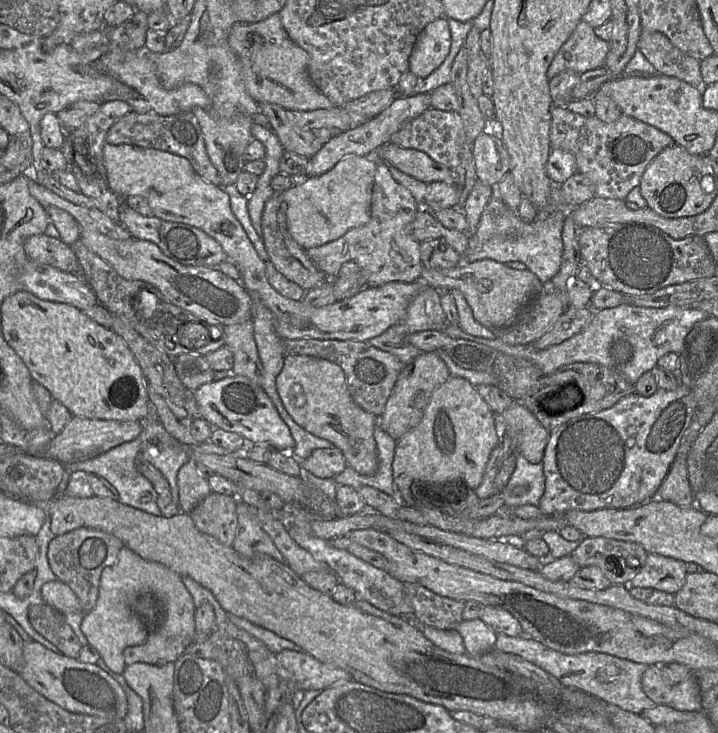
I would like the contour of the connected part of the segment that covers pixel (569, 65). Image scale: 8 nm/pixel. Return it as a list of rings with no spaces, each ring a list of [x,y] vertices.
[[[581,20],[562,45],[547,70],[549,80],[566,70],[582,73],[605,66],[610,43],[596,36],[594,28]]]

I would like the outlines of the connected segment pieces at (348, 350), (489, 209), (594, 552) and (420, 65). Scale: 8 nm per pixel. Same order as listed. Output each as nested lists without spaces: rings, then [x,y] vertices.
[[[292,339],[283,340],[282,348],[284,358],[305,355],[326,359],[339,365],[344,371],[349,392],[355,403],[377,417],[383,414],[397,378],[406,366],[393,354],[365,341]]]
[[[495,194],[485,206],[475,231],[478,250],[471,255],[462,255],[462,263],[481,259],[493,259],[501,263],[520,261],[544,284],[557,274],[561,266],[562,228],[567,211],[565,208],[547,208],[534,221],[523,222],[517,211],[507,208]]]
[[[586,536],[570,555],[581,568],[598,566],[613,585],[626,586],[648,558],[648,552],[638,543]]]
[[[447,18],[428,23],[419,34],[409,57],[409,71],[425,78],[447,57],[451,47],[451,33]]]

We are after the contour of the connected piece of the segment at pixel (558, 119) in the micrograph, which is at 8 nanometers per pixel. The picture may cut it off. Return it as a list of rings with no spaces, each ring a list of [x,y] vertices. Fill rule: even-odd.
[[[552,102],[550,143],[551,148],[562,149],[575,156],[577,172],[594,183],[597,197],[625,201],[628,193],[639,186],[651,161],[675,141],[658,128],[623,113],[615,122],[605,123],[595,115],[584,117],[564,106],[554,106]]]

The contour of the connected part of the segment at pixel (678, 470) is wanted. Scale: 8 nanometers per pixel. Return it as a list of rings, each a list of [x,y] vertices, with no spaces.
[[[677,452],[668,474],[657,492],[657,497],[681,507],[695,505],[695,493],[688,478],[687,456],[679,456]]]

